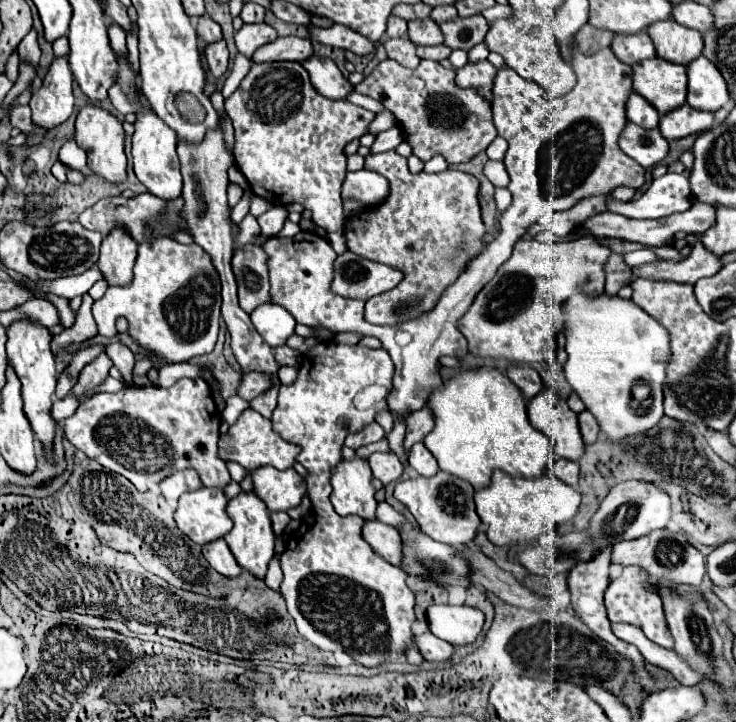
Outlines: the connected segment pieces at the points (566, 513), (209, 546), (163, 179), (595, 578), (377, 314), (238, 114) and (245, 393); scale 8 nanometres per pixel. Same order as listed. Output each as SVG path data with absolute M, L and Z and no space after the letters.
M496 469L490 485L474 493L474 501L482 523L486 523L488 539L494 545L516 545L522 541L534 541L554 525L570 521L578 511L580 493L552 473L524 479Z
M216 539L216 541L202 545L202 555L224 577L238 577L242 573L240 565L236 565L234 555L230 553L224 539Z
M148 109L136 115L138 115L138 121L134 125L136 133L132 139L134 173L138 181L148 189L148 193L164 201L178 199L182 193L182 175L180 175L180 161L176 155L176 133L164 121L158 121L158 117L154 117L154 113L150 113Z
M612 547L602 549L602 553L600 553L598 557L594 557L594 561L590 561L590 563L582 563L582 565L576 565L576 567L572 569L572 573L570 573L570 577L568 577L568 581L570 581L570 593L572 593L572 607L574 607L576 615L578 615L578 617L580 617L580 619L582 619L582 621L584 621L584 623L586 623L586 625L588 625L588 627L600 637L600 639L604 639L606 643L610 643L620 655L632 659L632 667L634 667L636 679L638 679L646 689L652 689L652 687L656 685L656 677L654 677L652 673L646 671L646 667L644 667L644 657L638 653L638 649L636 649L634 645L630 645L630 643L618 639L618 637L612 633L612 629L610 629L610 621L606 621L604 591L606 591L606 587L608 587L608 583L610 583L610 579L608 579L610 549L612 549Z
M396 151L368 155L366 169L390 181L390 195L382 205L348 217L346 239L352 253L402 269L404 281L396 289L368 299L364 309L368 323L396 325L432 309L438 295L462 273L466 261L482 249L486 229L480 219L478 181L460 171L442 171L436 175L420 171L418 175L410 175L406 157Z
M294 61L252 65L240 87L224 101L224 107L234 125L234 161L250 183L250 189L254 189L254 195L264 197L272 205L304 205L312 211L314 223L326 229L326 233L342 229L344 211L340 189L346 177L344 147L352 139L360 139L366 133L374 113L352 105L346 99L326 99L318 95L302 63Z
M250 371L250 373L244 373L242 375L242 381L238 385L238 395L246 401L252 401L254 397L258 397L260 393L264 393L266 389L270 389L272 381L268 375L262 375L262 373L256 373L256 371Z

